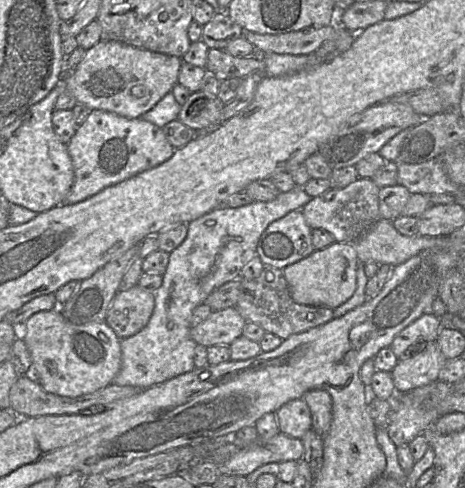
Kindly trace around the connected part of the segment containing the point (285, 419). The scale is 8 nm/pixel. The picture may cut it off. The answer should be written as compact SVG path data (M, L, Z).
M303 399L291 400L275 412L282 434L301 439L312 429L311 412Z

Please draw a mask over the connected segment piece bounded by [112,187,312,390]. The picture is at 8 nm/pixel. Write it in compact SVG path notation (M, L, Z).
M302 187L280 192L271 201L253 201L236 208L216 208L188 223L184 241L169 253L161 287L155 292L155 306L148 324L137 334L121 339L121 367L112 384L141 390L160 385L195 369L198 345L190 335L193 310L212 291L241 277L241 270L257 255L257 245L268 225L312 199Z

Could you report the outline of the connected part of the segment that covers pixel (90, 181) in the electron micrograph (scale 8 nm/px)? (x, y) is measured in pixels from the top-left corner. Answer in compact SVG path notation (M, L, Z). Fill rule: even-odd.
M104 110L91 111L67 143L67 149L73 164L74 183L60 205L84 201L109 186L161 165L175 152L162 128L140 117L130 119Z

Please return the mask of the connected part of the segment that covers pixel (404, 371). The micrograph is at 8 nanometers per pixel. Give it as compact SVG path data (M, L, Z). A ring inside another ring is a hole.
M436 341L426 344L418 354L399 360L391 371L396 395L437 381L446 362Z

